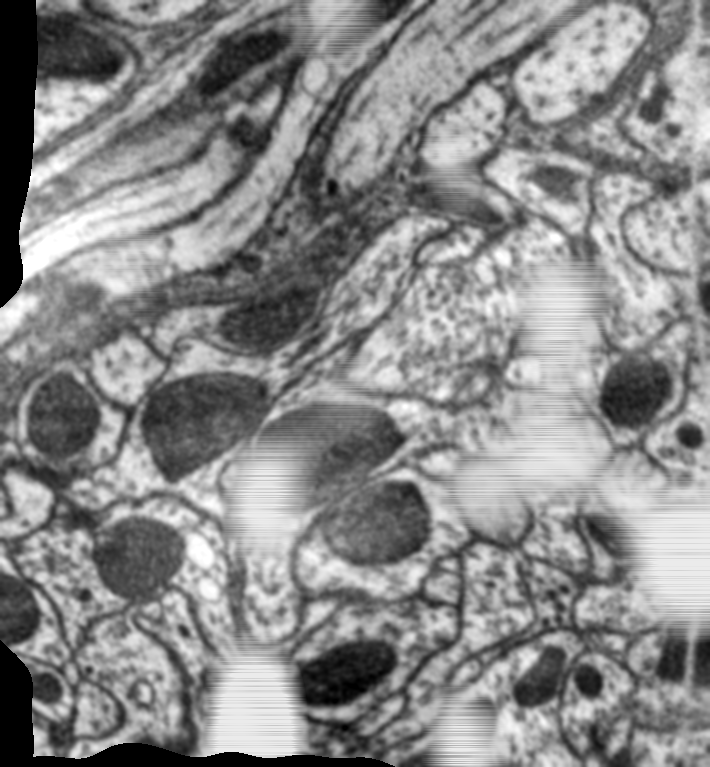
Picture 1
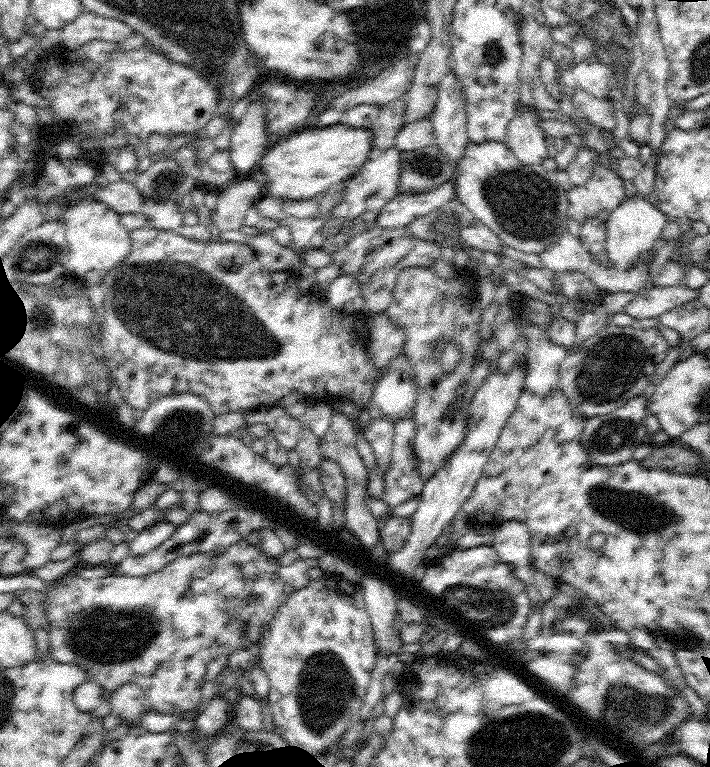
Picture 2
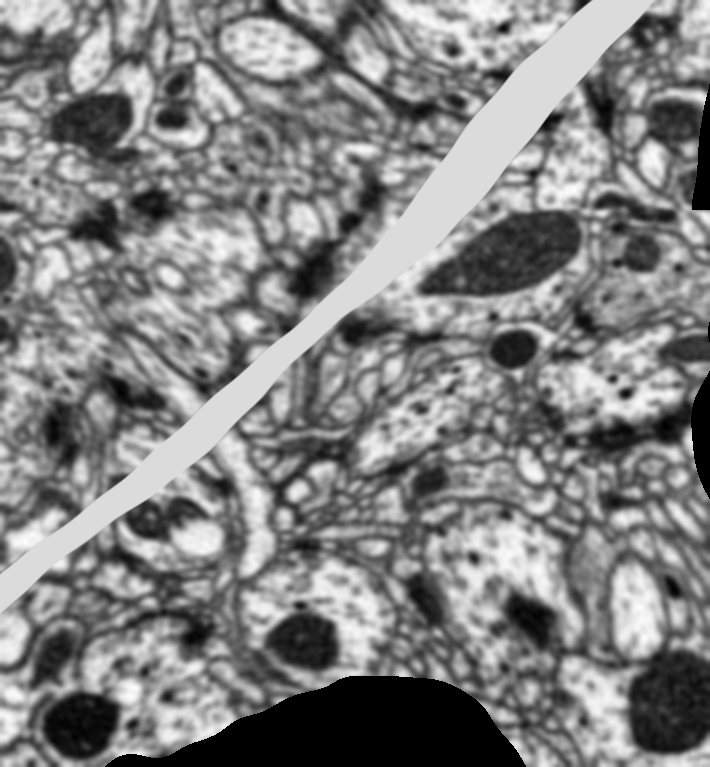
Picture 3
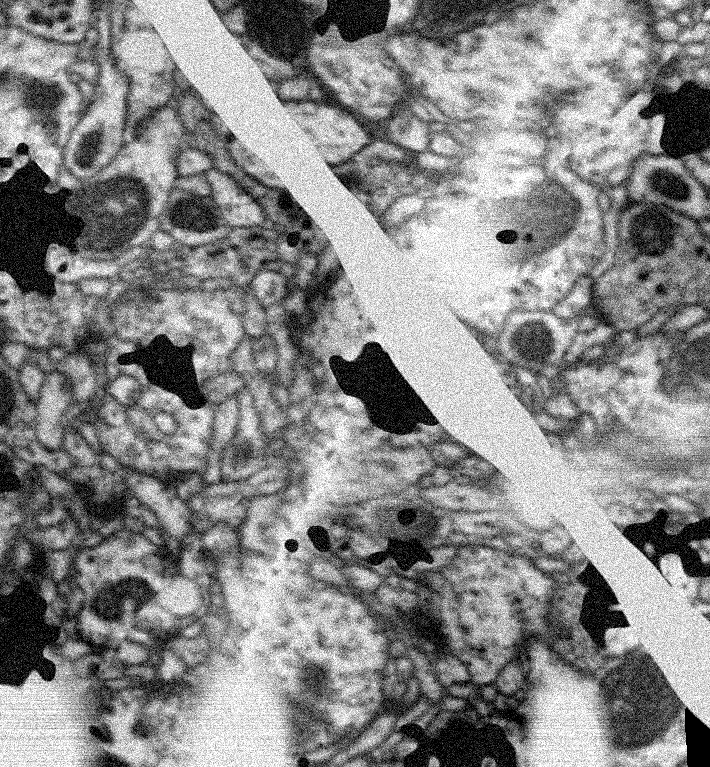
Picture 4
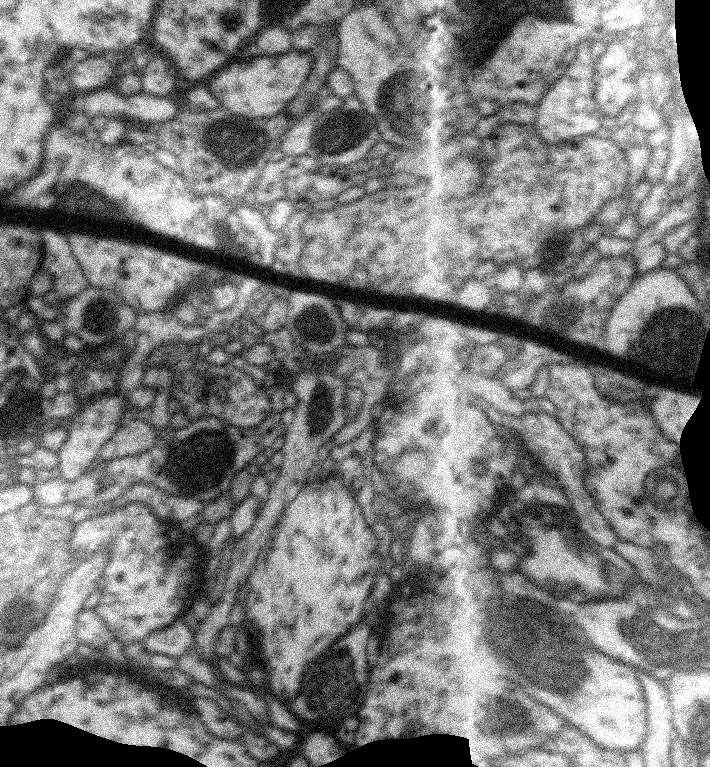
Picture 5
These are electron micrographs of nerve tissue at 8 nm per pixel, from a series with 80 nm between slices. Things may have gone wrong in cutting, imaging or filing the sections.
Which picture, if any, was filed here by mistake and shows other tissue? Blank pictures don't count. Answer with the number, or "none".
1

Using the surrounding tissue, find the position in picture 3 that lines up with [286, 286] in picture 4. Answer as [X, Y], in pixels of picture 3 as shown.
[319, 210]

